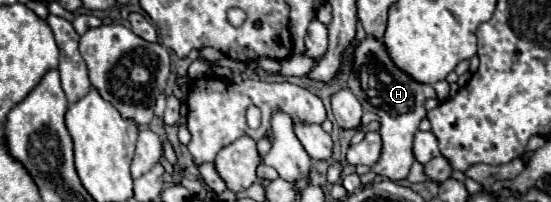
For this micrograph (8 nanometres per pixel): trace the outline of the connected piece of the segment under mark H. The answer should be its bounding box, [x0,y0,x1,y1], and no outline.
[348,38,436,180]

